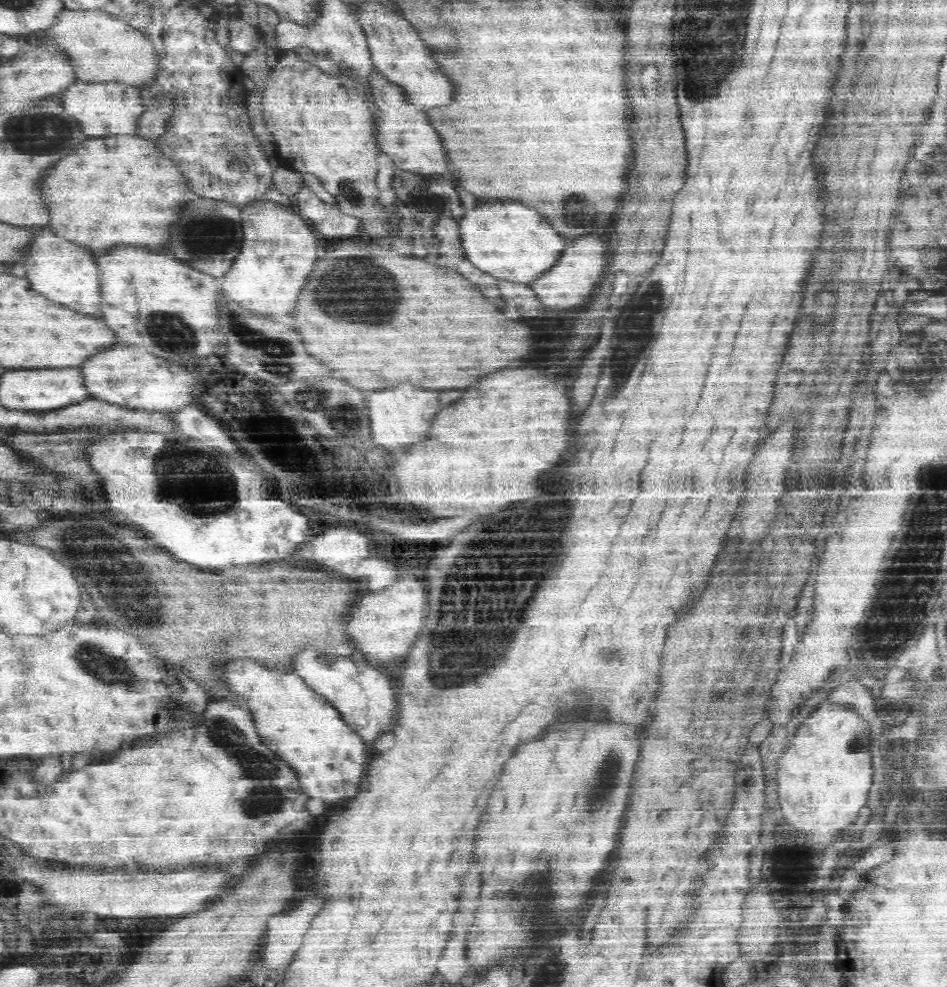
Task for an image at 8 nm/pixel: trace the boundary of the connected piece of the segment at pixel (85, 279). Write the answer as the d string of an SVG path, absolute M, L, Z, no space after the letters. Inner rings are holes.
M48 228L38 234L40 236L34 240L30 256L26 260L26 272L32 286L58 304L64 304L76 312L94 314L100 308L100 272L92 252L84 246L56 236Z

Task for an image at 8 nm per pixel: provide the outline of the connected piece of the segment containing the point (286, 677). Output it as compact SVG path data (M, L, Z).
M252 660L232 662L228 666L228 680L239 694L234 698L256 714L264 744L300 772L300 782L308 796L338 802L340 798L358 794L358 784L368 762L366 742L362 742L360 734L342 720L342 714L324 696L314 692L300 676L268 670Z

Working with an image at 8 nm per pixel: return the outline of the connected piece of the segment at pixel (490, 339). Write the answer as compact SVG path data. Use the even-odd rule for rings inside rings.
M360 240L358 244L333 246L318 262L300 296L296 320L310 354L340 370L352 386L370 390L400 384L464 390L470 384L460 384L460 380L458 384L448 384L448 376L456 374L460 378L464 370L440 370L438 362L434 366L434 362L422 362L422 358L514 360L524 356L534 340L528 324L504 318L504 310L496 302L488 302L464 276L426 264L422 258L400 256ZM436 376L444 376L444 382L436 384Z

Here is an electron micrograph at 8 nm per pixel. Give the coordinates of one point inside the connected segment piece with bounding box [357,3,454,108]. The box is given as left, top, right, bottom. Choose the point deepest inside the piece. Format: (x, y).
(399, 54)

